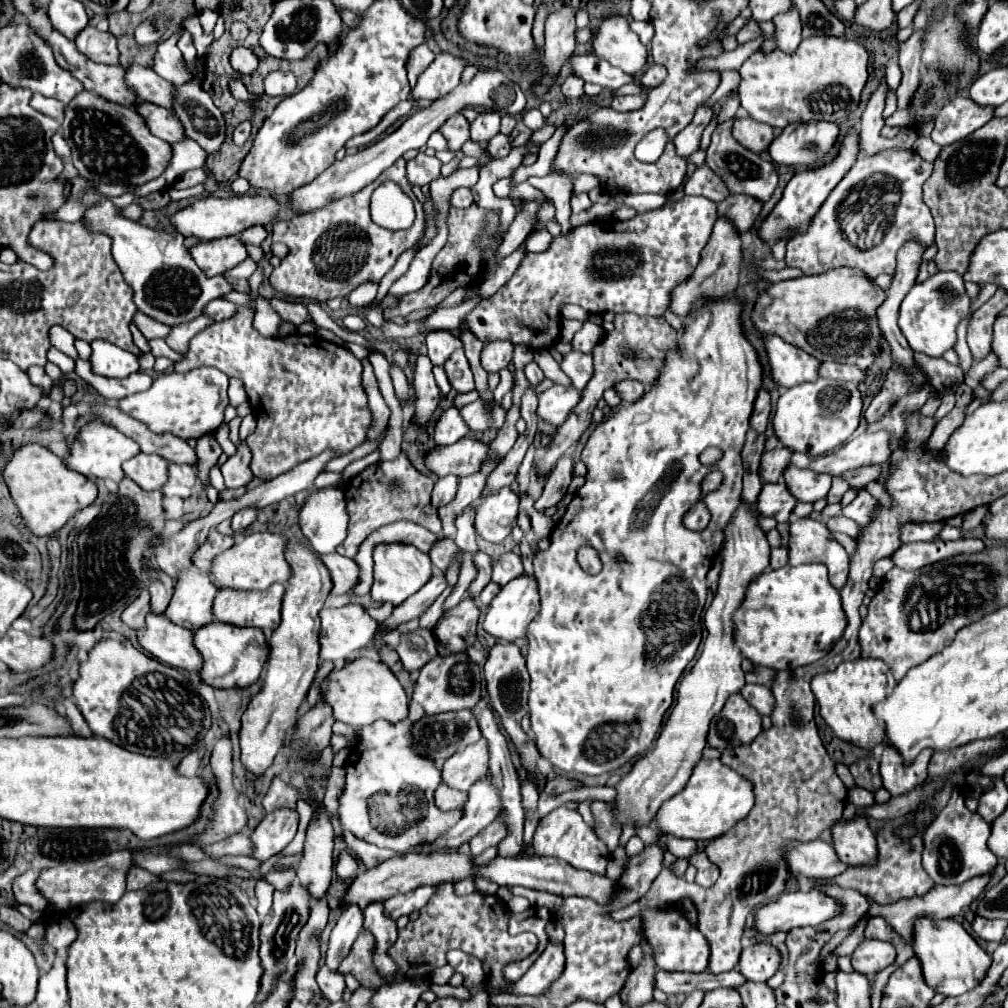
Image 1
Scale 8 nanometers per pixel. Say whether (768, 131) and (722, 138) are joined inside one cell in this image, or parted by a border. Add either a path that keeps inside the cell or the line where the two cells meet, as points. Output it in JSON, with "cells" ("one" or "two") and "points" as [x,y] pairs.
{"cells":"two","points":[[733,119],[732,134],[734,138],[744,148],[748,148],[748,150],[752,150],[752,152],[760,155]]}

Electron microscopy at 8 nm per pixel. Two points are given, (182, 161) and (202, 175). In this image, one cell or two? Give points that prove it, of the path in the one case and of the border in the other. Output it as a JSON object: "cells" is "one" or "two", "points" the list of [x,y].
{"cells":"two","points":[[173,186],[176,183],[176,180],[178,180],[178,178],[180,178],[180,176],[183,176],[186,172],[204,167]]}

